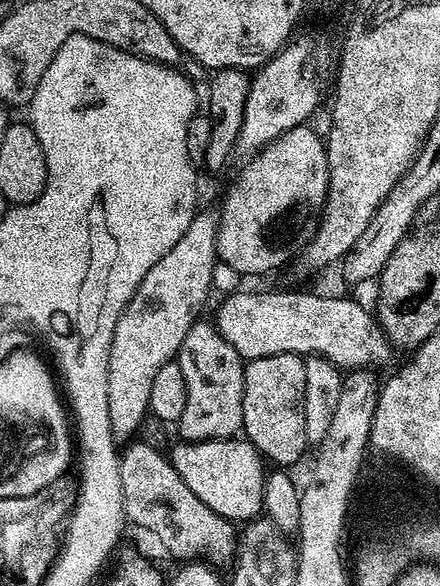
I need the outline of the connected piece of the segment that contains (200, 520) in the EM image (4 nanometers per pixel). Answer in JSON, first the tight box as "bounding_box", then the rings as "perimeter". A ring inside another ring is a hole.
{"bounding_box":[120,443,238,567],"perimeter":[[[134,443],[128,450],[120,453],[120,474],[122,475],[122,503],[124,504],[124,516],[129,522],[132,521],[140,529],[153,533],[160,540],[160,545],[168,553],[176,557],[184,557],[185,562],[200,562],[213,566],[225,567],[233,564],[238,553],[238,529],[231,521],[227,521],[222,515],[210,511],[186,483],[182,483],[182,475],[174,471],[171,460],[164,457],[148,443]]]}

